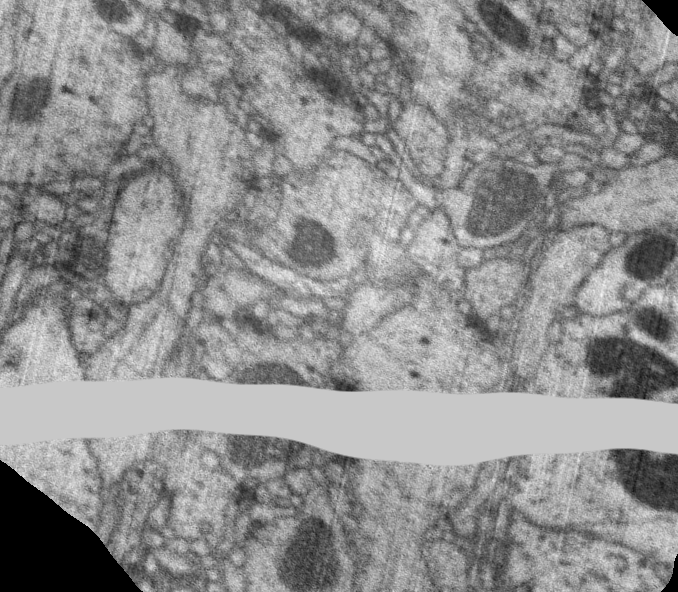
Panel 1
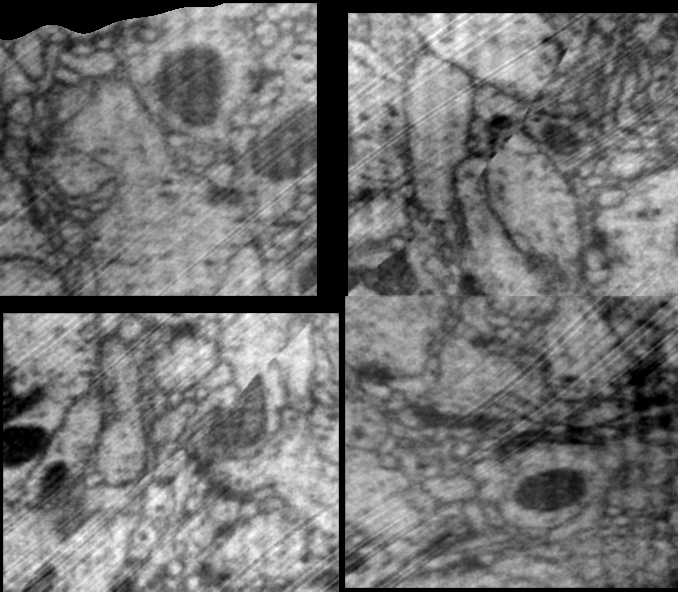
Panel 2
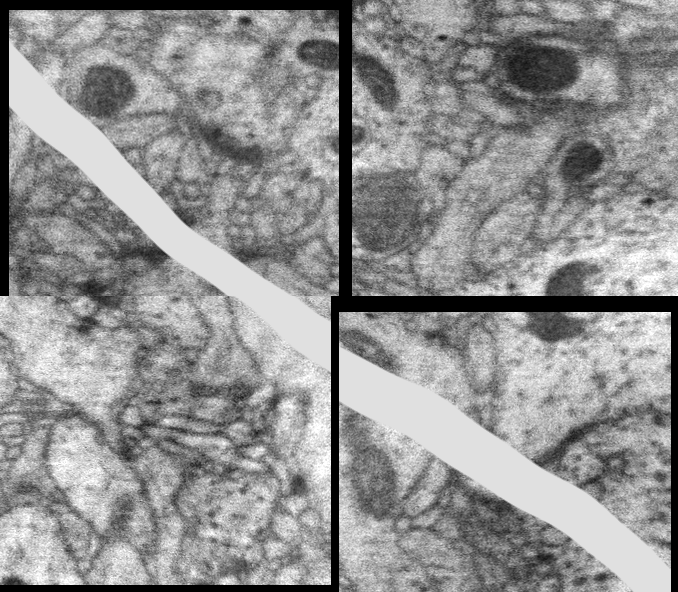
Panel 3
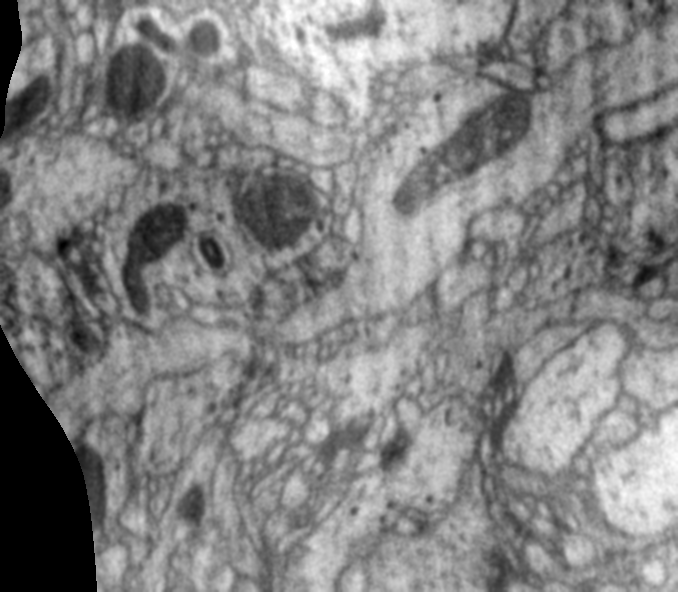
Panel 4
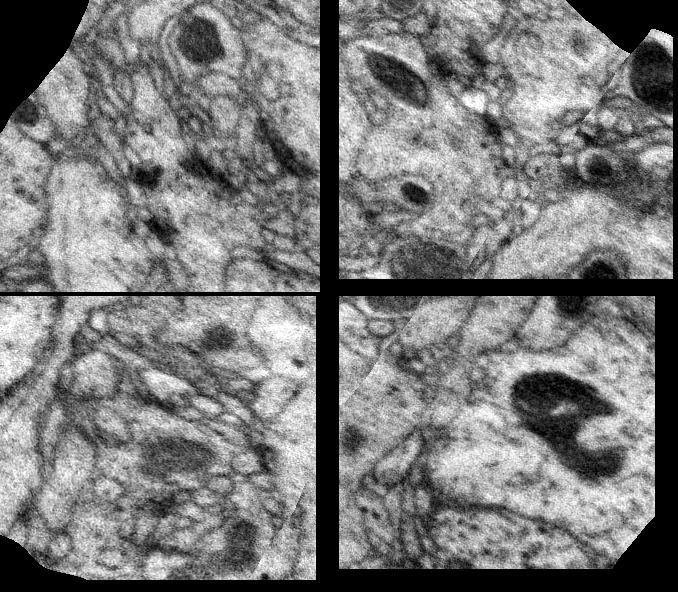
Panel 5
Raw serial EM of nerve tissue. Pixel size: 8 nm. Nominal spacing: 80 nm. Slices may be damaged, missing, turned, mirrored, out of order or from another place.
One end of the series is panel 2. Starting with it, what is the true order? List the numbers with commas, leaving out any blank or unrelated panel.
2, 1, 5, 3, 4

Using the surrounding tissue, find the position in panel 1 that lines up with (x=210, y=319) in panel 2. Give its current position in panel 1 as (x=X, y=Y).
(x=443, y=316)

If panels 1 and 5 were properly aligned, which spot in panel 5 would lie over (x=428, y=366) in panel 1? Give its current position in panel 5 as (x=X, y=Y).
(x=359, y=407)

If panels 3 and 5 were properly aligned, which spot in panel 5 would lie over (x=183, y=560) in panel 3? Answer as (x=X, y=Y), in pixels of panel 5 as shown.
(x=82, y=473)

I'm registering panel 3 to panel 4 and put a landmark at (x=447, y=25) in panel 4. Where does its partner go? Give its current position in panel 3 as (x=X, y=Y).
(x=525, y=395)

